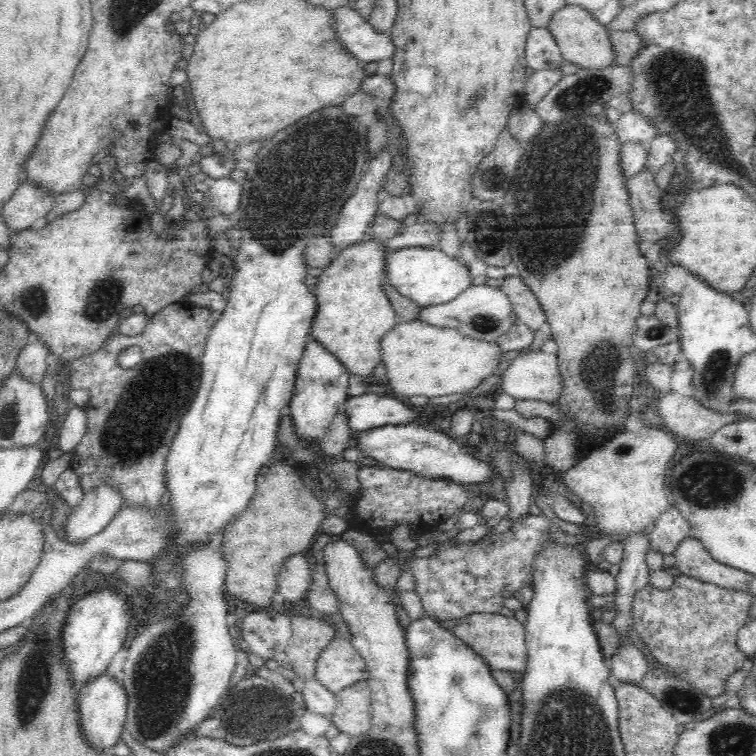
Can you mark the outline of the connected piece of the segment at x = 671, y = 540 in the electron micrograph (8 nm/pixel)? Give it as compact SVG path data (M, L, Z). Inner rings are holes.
M648 425L637 434L624 431L611 439L602 449L592 452L586 459L565 470L560 482L572 498L576 498L580 504L586 504L586 508L590 510L592 526L600 534L609 535L613 539L622 539L632 534L642 534L652 525L647 534L650 550L658 551L662 556L674 555L680 542L692 535L692 530L679 510L668 504L666 497L668 488L664 484L664 474L668 474L666 470L670 466L670 458L676 452L676 442L672 438L674 438L672 434Z

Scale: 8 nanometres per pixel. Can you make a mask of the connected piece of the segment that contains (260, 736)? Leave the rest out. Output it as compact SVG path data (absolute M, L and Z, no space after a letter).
M253 676L238 681L229 688L212 716L202 721L192 733L202 738L218 738L234 746L246 746L266 740L276 740L300 729L305 709L284 694L278 685L268 678Z

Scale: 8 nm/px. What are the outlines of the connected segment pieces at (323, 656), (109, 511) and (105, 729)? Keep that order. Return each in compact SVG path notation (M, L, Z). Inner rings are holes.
M339 634L322 649L315 662L314 678L334 694L369 678L366 661L354 645Z
M108 483L84 495L80 504L63 523L64 540L68 544L81 543L89 536L104 530L104 527L122 508L122 497Z
M106 673L96 676L80 687L77 697L78 724L86 744L96 752L109 752L116 744L126 720L128 697L120 683L108 679Z

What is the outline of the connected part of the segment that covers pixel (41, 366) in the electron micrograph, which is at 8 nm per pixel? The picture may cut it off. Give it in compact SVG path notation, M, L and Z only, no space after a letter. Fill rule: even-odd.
M32 337L18 355L15 371L26 382L41 386L44 374L46 374L48 354L49 350L42 344L42 341Z

